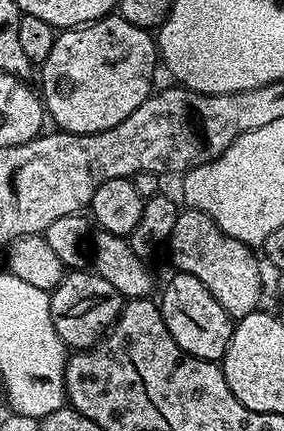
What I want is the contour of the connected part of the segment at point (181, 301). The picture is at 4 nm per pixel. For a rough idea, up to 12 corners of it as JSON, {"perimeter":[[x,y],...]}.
{"perimeter":[[184,271],[163,291],[173,341],[198,359],[222,360],[231,316]]}

